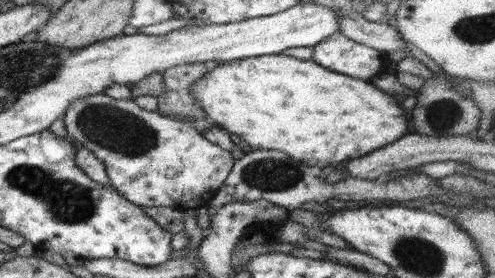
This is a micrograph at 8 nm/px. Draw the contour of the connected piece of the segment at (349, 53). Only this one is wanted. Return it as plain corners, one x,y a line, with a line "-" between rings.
341,33
314,47
312,61
328,70
366,81
388,67
387,54
357,44

